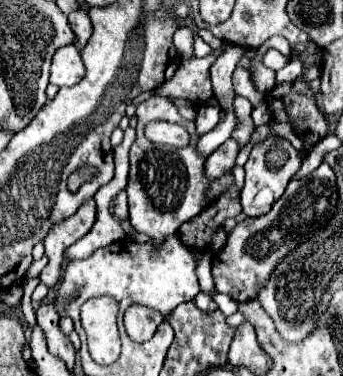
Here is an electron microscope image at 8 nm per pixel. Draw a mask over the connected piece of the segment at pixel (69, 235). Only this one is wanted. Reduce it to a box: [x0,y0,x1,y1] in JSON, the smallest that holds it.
[39,201,95,289]

